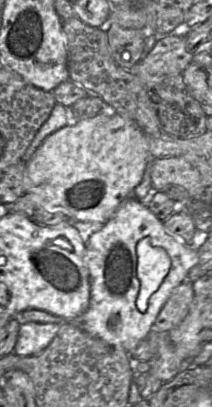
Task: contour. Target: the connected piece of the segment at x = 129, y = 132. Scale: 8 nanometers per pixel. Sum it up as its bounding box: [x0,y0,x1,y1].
[26,113,156,223]

